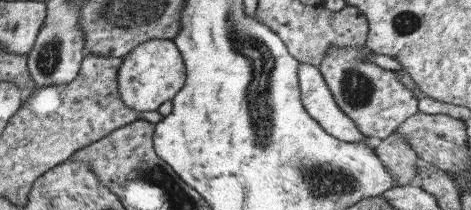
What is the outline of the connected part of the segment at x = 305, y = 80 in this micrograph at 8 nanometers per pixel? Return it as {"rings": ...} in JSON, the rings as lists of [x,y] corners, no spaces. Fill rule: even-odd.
{"rings":[[[299,63],[297,70],[303,109],[325,130],[325,133],[349,143],[373,141],[359,133],[347,114],[336,106],[329,88],[315,66]]]}

